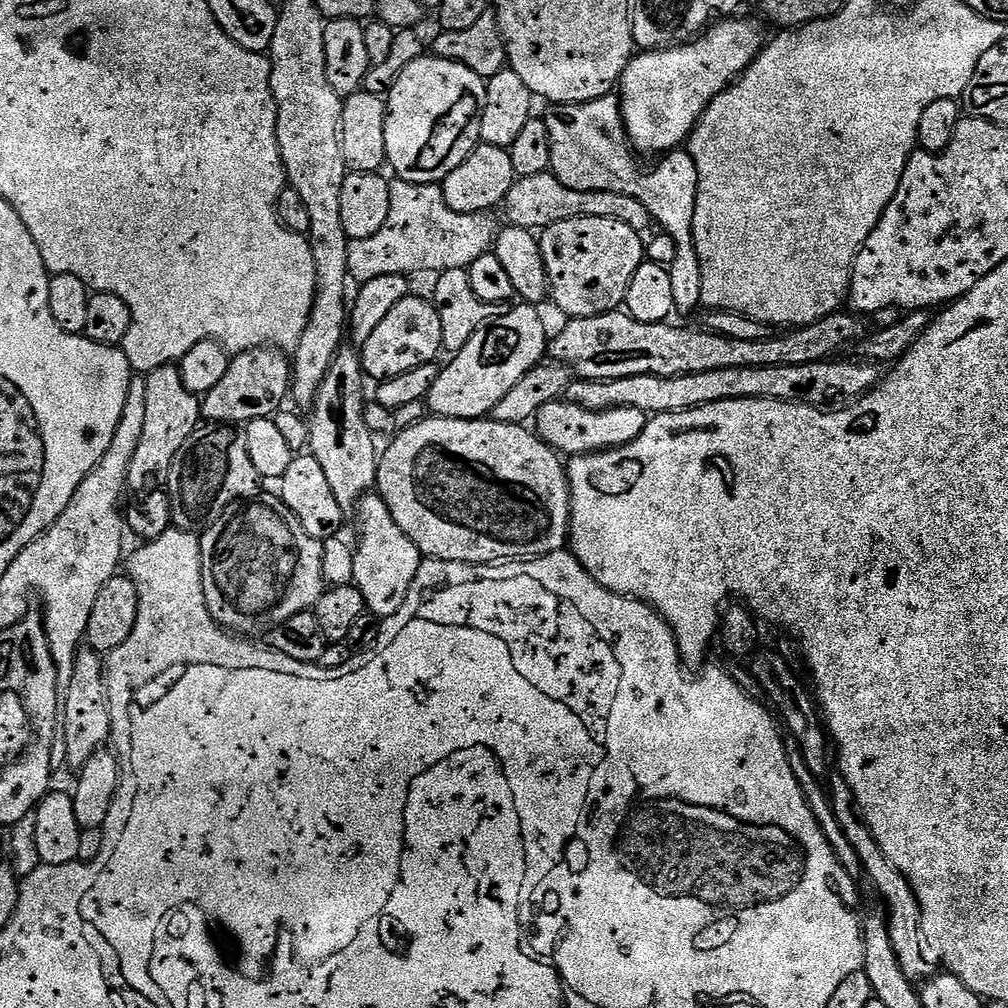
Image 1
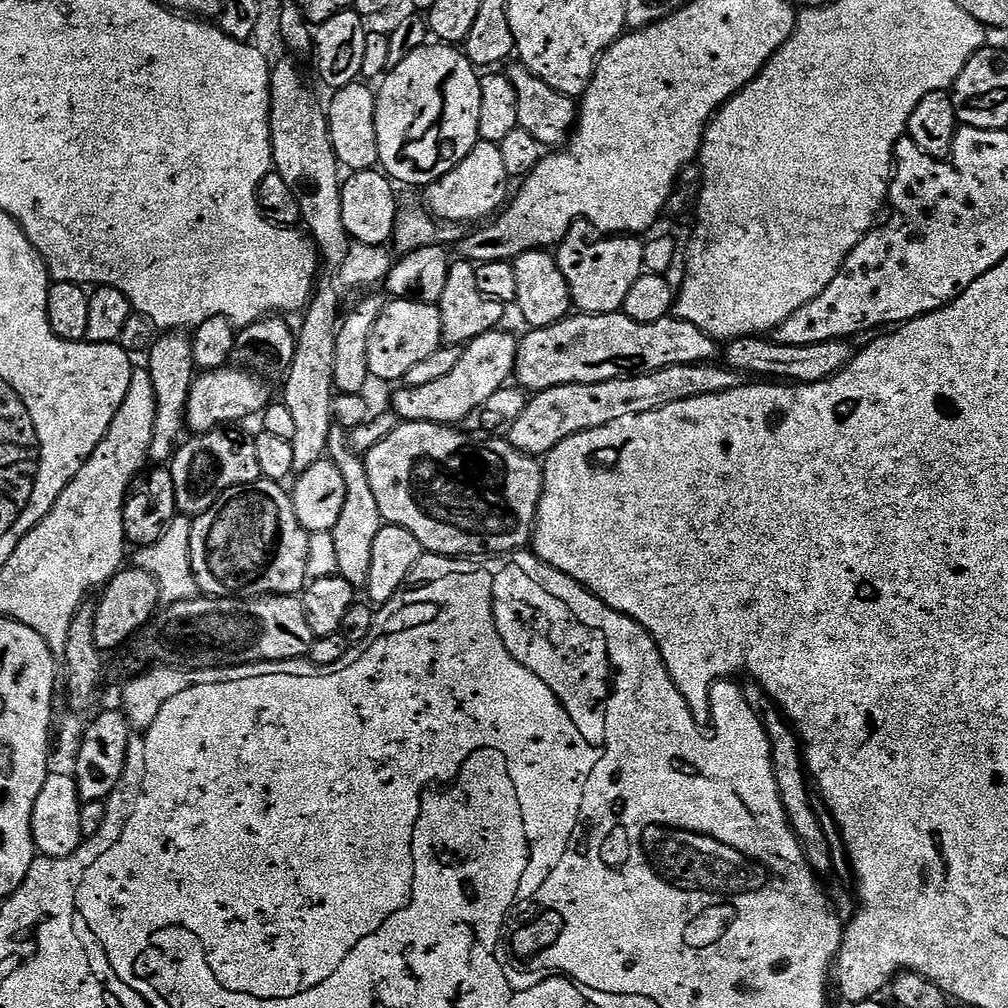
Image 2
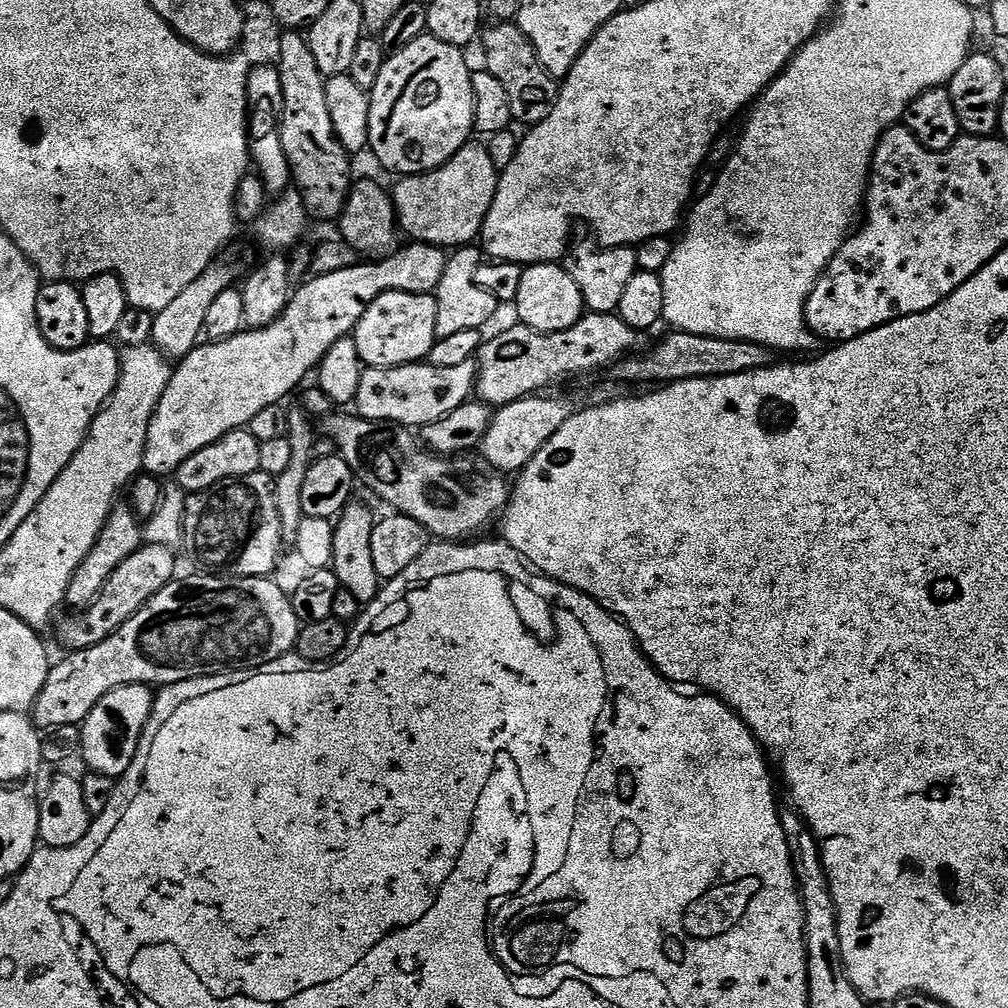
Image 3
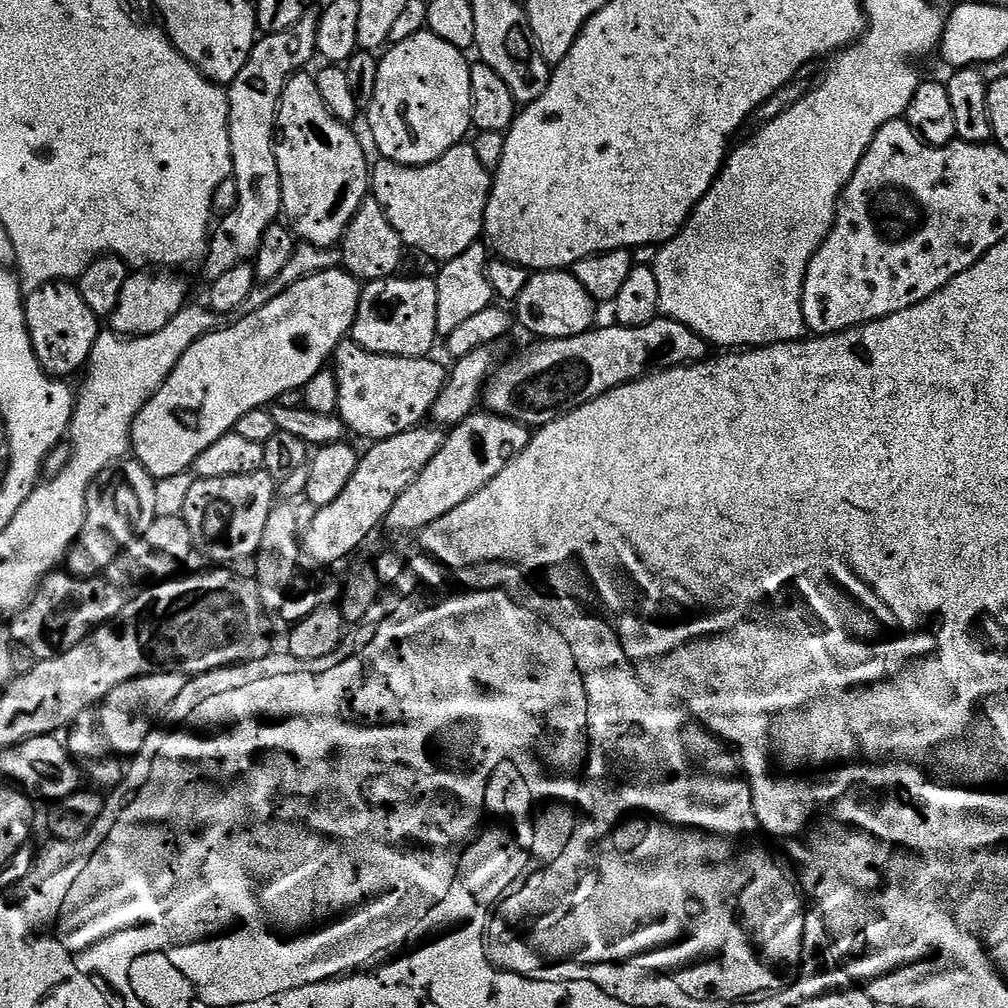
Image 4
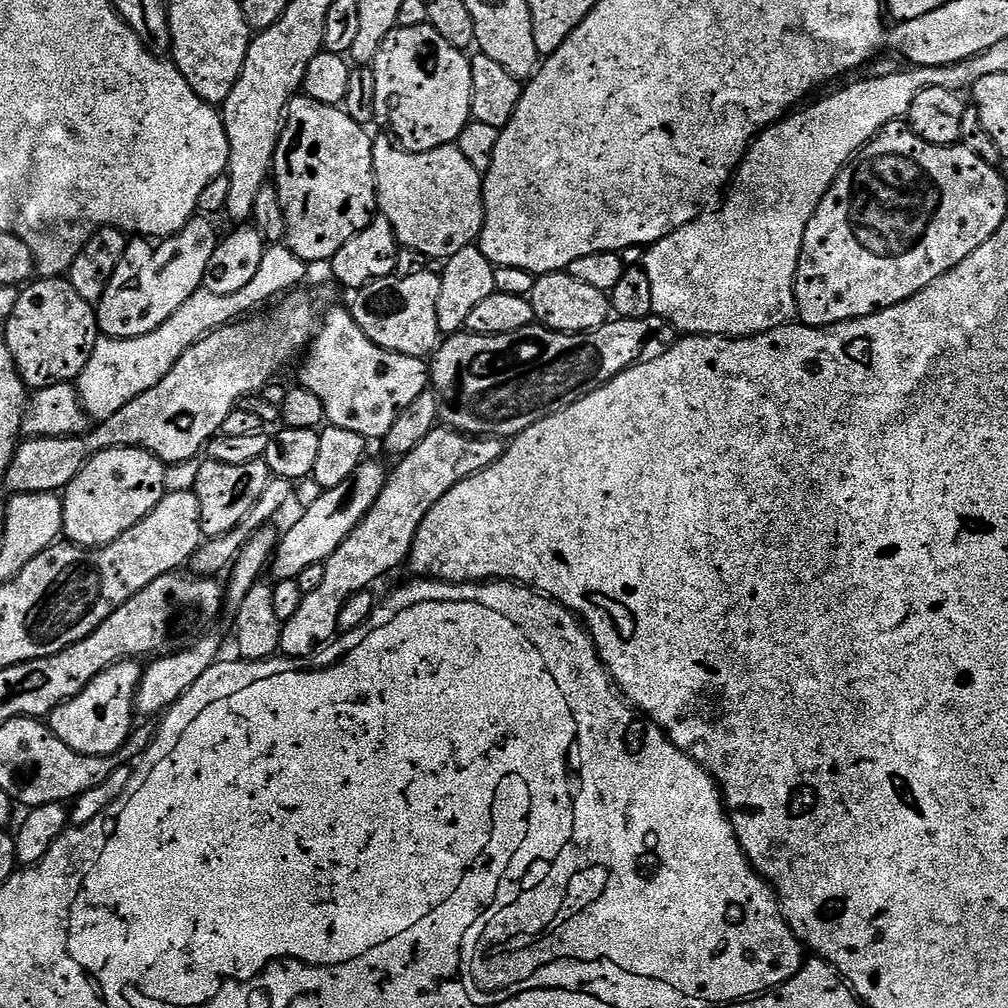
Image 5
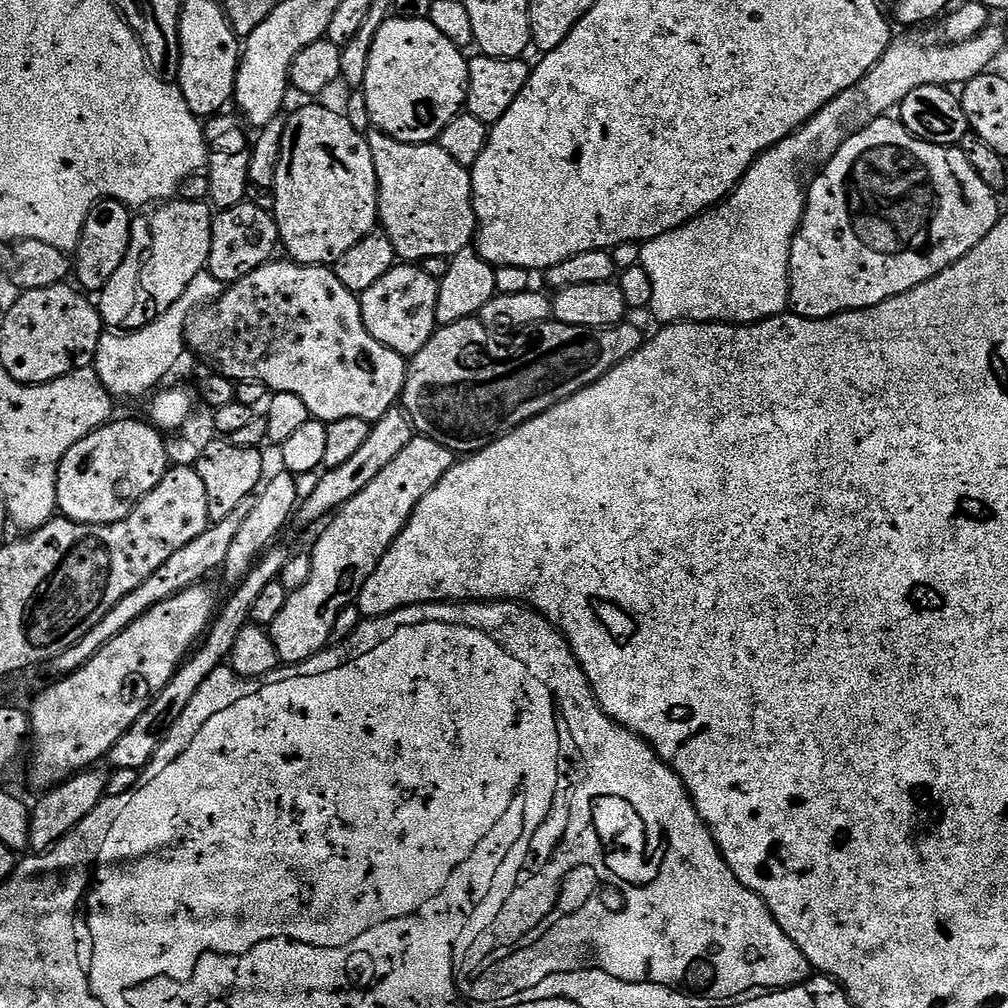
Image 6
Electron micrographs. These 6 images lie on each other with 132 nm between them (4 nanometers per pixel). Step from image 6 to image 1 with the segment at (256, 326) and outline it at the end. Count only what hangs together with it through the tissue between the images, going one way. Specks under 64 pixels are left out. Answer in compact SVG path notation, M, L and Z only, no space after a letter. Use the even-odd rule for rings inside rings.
M523 302L517 303L517 308L509 307L501 311L499 316L492 317L466 342L461 352L455 353L448 365L440 368L434 386L430 386L430 394L426 398L427 411L433 416L458 418L459 420L478 420L487 417L514 390L514 385L526 378L532 368L536 368L545 359L550 348L550 332L544 329L544 320L540 317L541 309Z

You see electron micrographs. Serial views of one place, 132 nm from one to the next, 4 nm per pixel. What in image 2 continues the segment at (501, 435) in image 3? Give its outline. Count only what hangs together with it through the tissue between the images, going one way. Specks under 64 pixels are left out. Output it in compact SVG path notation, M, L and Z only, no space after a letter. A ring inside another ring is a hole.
M705 362L666 366L662 370L643 372L637 376L619 376L606 382L554 386L535 393L529 399L526 410L522 410L522 415L518 417L518 422L514 422L506 439L525 456L543 458L554 450L554 446L558 446L558 442L579 432L606 426L618 418L646 414L650 410L670 406L670 402L734 390L740 383L740 373L720 362Z

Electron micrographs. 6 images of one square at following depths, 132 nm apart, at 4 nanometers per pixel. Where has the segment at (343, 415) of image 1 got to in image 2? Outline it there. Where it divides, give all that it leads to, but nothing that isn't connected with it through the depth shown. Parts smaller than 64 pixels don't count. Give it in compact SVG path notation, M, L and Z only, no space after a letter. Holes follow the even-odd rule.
M333 427L326 456L336 463L342 478L346 478L346 503L342 505L338 526L334 526L331 532L334 538L334 555L338 558L338 574L346 578L346 582L350 582L353 588L360 590L367 585L370 578L370 562L374 559L374 538L378 538L378 530L384 527L384 519L378 510L378 502L374 499L374 490L370 490L364 461L348 447L345 429Z

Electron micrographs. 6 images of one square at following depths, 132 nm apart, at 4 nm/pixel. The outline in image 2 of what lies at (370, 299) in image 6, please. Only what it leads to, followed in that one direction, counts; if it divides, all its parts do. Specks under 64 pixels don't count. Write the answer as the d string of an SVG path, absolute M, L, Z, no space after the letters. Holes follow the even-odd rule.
M389 299L370 334L370 377L376 380L403 381L404 375L418 362L430 358L442 346L442 318L439 307L421 300Z

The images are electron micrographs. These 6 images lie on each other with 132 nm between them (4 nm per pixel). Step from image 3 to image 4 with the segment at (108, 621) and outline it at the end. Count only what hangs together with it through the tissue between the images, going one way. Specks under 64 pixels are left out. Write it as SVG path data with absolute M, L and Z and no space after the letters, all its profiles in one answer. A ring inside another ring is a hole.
M183 515L157 516L156 521L137 540L114 561L109 568L98 576L73 576L67 570L51 572L49 576L40 583L40 587L32 596L32 601L27 608L15 613L10 620L10 631L12 639L17 645L29 648L36 660L49 660L55 656L66 654L78 642L82 642L95 628L101 624L108 623L123 610L131 600L139 596L141 591L149 587L150 582L159 582L175 577L181 571L180 564L184 564L194 553L190 526L184 521Z

